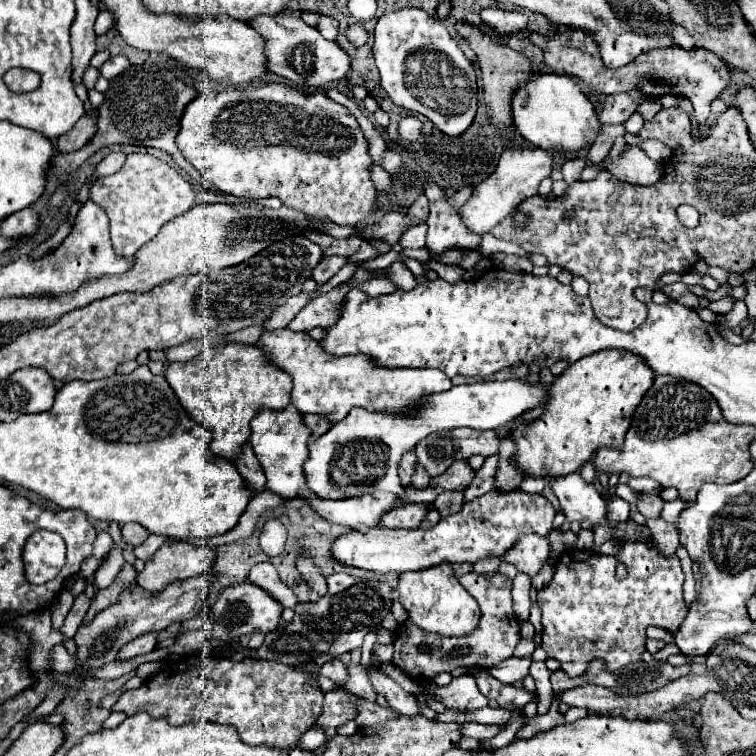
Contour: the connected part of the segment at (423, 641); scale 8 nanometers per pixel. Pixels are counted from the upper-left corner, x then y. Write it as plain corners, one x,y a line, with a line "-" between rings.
467,573
459,579
459,583
477,599
481,607
479,627
465,637
441,637
437,633
425,633
417,629
417,625
413,625
411,621
405,621
397,629
399,637
393,643
395,653
391,661
409,677
423,681
423,679
433,679
443,671
453,671
457,667
491,669
513,655
513,649
521,637
519,637
519,621
511,605
511,579
499,573
495,573
493,579
485,579
483,575
477,573

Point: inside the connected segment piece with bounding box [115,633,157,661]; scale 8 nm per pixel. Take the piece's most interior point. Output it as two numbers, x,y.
146,643

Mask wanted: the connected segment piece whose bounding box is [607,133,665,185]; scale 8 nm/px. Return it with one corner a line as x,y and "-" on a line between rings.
627,133
627,141
631,143
625,151
625,155
617,161
611,161
607,163
609,171
621,179
621,181
627,181
627,183
633,183
633,185
655,185
657,181
661,181
661,177
665,175
663,173
663,165
661,163
655,163
651,161
637,145
635,145
635,139
633,135

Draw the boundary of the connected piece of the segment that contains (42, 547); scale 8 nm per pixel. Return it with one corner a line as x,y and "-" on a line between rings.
37,531
25,545
23,561
31,583
47,583
65,565
65,541
53,531

